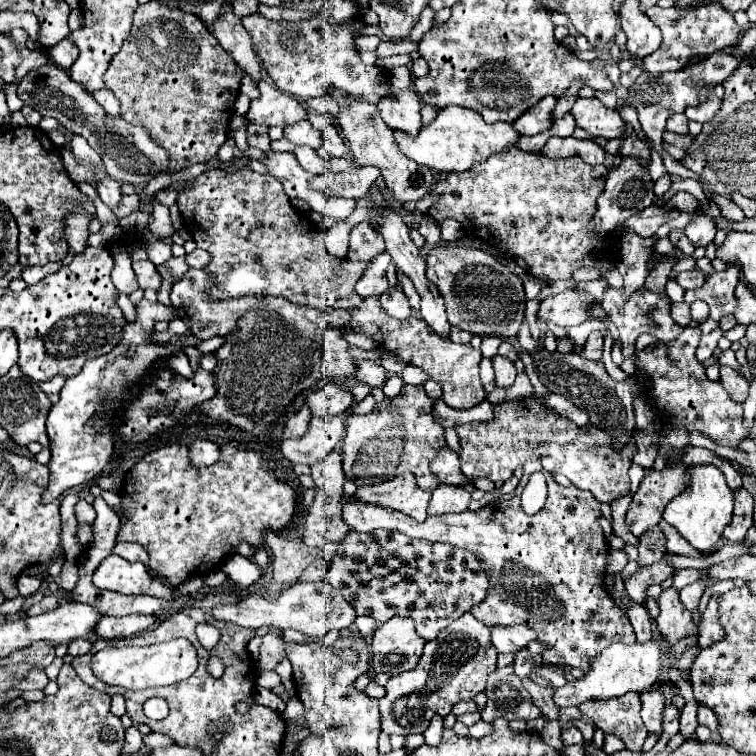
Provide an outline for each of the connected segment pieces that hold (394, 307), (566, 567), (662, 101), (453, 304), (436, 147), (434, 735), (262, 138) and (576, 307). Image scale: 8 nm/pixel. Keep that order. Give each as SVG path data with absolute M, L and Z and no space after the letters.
M400 287L398 289L388 289L380 297L380 303L382 303L382 309L396 319L408 319L410 317L410 305L408 305L408 299L404 297Z
M528 463L524 467L524 475L512 499L494 501L478 511L436 515L428 517L424 523L416 523L400 511L346 499L342 503L342 519L350 529L364 533L374 529L396 529L408 537L450 543L472 551L490 579L488 597L472 609L472 615L488 627L528 625L536 631L538 641L548 645L542 653L544 661L586 671L604 647L618 641L636 640L628 617L624 617L614 599L602 589L610 551L600 527L602 503L598 503L590 491L562 487L550 473L544 473L548 481L546 505L536 515L526 515L520 507L520 493L532 471L542 471L540 463Z
M716 51L706 61L698 63L698 65L686 69L686 71L664 73L664 75L650 75L650 77L644 75L642 77L642 91L638 95L640 99L636 99L636 103L632 103L632 105L638 111L638 119L640 119L644 135L652 139L652 143L654 143L654 147L659 152L669 175L678 175L684 179L690 178L700 182L700 177L696 173L680 165L678 161L662 149L662 133L664 133L668 117L674 115L674 113L684 113L684 109L688 105L698 103L698 89L702 85L714 87L716 83L722 83L722 79L726 79L726 75L730 75L730 71L734 71L734 67L738 67L738 63L742 63L742 59L746 59L746 57L734 59L734 55L730 55L728 51Z
M432 249L426 257L426 275L438 287L446 301L448 321L476 335L494 335L502 339L516 337L526 309L522 281L496 257L480 249Z
M444 107L438 111L436 119L428 125L422 125L416 137L394 131L394 139L398 149L412 161L426 165L434 171L468 171L474 163L486 161L490 155L502 151L508 145L514 145L518 139L518 133L510 127L510 123L492 123L488 125L482 115L476 111L464 109L464 107Z
M434 717L428 725L428 729L424 731L424 739L426 739L426 745L438 745L440 739L442 739L442 717Z
M248 125L248 145L262 151L270 151L270 137L266 125Z
M564 291L554 297L546 297L540 303L540 309L536 313L538 319L542 321L552 321L562 327L578 325L582 321L588 321L590 317L586 315L586 305L590 305L594 299L588 293L580 291Z

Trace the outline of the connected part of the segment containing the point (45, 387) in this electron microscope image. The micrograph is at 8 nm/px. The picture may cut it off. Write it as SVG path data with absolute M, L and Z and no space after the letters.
M56 375L54 379L40 383L40 389L42 389L44 393L60 393L60 389L64 387L64 383L66 383L66 377L62 377L62 375Z

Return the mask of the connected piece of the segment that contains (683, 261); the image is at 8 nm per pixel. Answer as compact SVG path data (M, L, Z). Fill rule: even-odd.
M685 255L683 258L679 259L678 262L673 266L668 279L673 280L681 270L692 270L695 268L695 266L696 259L691 255Z

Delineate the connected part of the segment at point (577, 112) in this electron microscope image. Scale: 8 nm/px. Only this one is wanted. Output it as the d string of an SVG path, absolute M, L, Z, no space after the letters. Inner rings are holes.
M578 99L570 113L576 119L576 125L592 137L604 137L610 141L626 135L628 127L618 111L608 109L600 99Z

